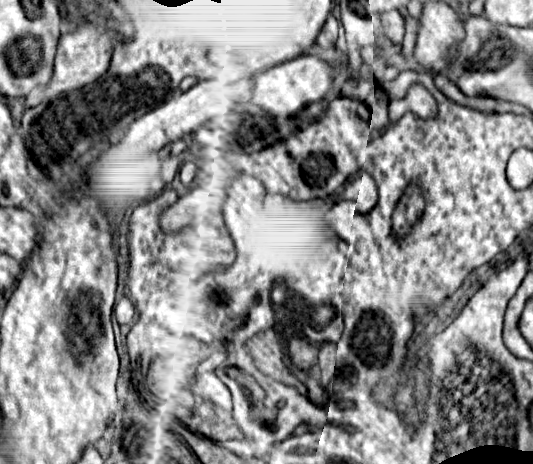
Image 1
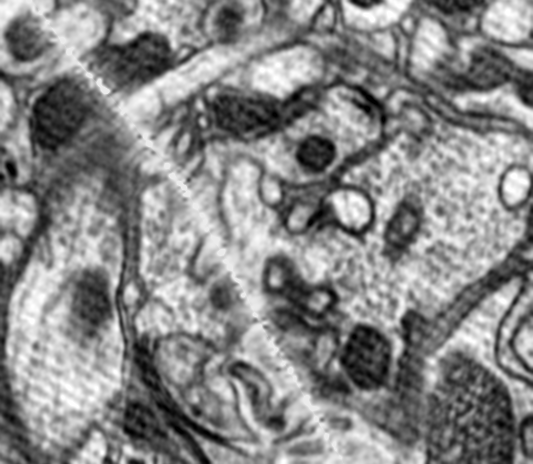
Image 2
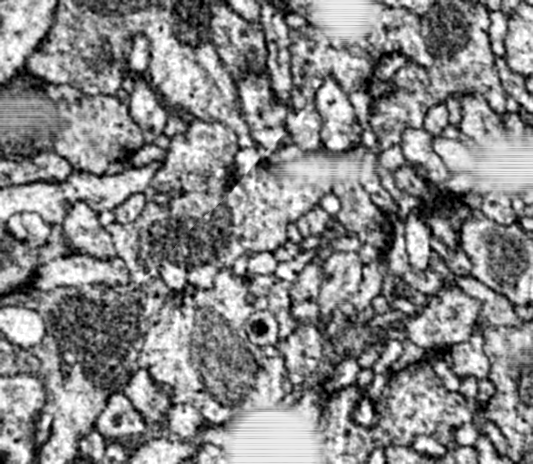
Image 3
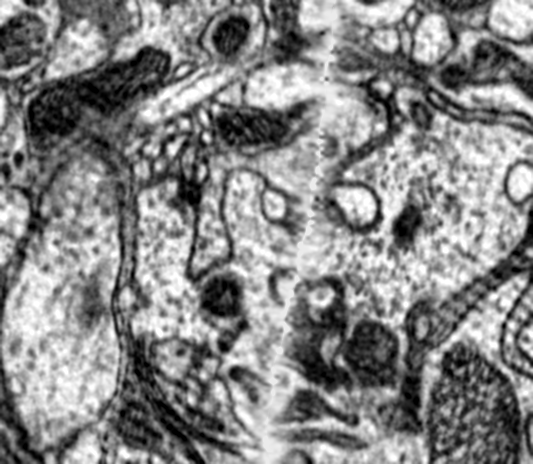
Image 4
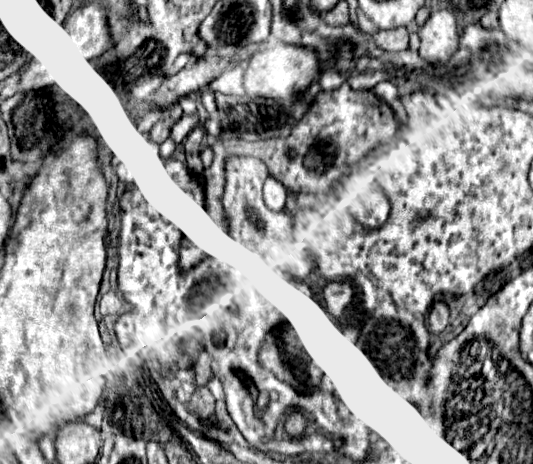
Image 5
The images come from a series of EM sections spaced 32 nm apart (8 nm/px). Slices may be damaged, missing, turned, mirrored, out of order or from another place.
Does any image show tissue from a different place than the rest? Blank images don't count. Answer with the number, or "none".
3

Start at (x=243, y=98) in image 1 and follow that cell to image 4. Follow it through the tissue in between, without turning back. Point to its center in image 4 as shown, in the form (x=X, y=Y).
(x=231, y=96)

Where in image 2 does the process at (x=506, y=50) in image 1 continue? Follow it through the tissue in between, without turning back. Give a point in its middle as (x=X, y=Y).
(x=484, y=78)

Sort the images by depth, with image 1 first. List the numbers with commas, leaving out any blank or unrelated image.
1, 2, 4, 5

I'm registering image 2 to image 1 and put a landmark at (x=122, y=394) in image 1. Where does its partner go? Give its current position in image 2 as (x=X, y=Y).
(x=128, y=376)

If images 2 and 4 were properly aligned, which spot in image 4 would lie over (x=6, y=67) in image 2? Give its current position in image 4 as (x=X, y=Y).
(x=1, y=71)

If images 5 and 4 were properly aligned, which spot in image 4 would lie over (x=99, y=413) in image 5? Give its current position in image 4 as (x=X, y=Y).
(x=102, y=420)

